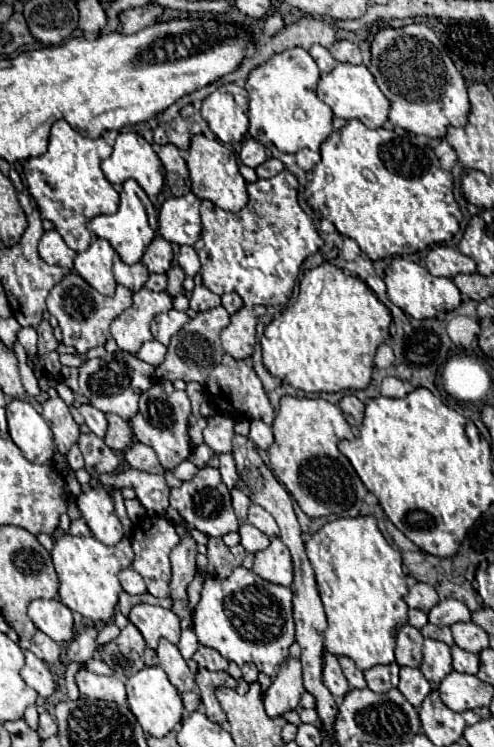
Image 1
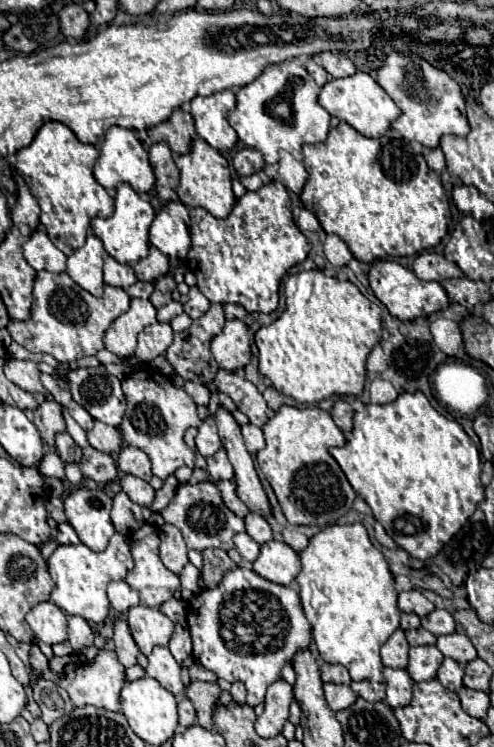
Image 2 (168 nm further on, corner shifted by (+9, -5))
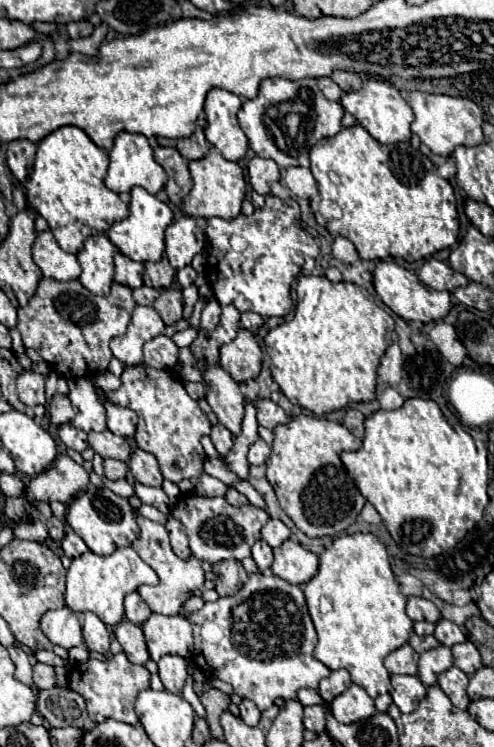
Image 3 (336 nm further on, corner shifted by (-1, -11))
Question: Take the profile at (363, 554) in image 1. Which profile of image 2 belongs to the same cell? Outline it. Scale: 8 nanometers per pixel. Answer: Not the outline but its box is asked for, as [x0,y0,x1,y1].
[296,523,400,681]

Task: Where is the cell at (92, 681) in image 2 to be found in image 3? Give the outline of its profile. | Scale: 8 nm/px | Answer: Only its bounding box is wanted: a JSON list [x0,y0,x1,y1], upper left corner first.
[68,653,150,725]

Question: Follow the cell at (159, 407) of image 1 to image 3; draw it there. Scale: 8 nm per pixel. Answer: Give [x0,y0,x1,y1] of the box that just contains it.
[106,365,210,483]

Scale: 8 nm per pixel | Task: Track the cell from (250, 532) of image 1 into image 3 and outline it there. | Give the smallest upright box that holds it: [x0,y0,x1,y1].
[252,539,272,571]

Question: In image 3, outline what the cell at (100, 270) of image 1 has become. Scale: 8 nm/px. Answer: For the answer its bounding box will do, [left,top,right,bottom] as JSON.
[78,233,116,295]

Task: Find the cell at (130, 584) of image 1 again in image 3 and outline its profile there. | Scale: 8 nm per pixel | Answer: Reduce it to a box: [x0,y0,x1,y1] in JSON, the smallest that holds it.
[124,593,150,625]

